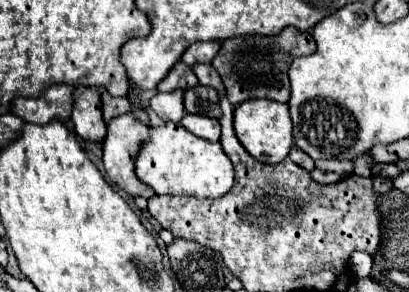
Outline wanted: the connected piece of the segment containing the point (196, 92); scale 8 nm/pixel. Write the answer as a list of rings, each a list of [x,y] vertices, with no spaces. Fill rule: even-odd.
[[[194,86],[184,90],[184,108],[188,114],[202,114],[208,118],[220,118],[218,92],[210,86]]]

